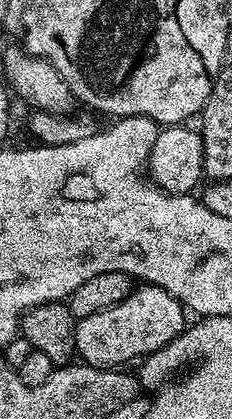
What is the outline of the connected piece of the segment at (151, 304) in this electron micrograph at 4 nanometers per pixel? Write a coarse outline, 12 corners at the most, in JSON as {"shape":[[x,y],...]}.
{"shape":[[144,284],[75,325],[85,364],[151,357],[186,309]]}

